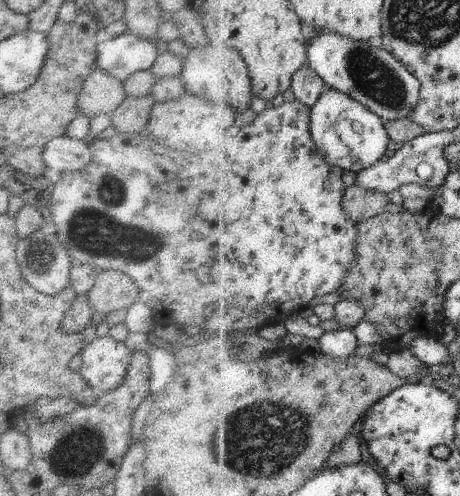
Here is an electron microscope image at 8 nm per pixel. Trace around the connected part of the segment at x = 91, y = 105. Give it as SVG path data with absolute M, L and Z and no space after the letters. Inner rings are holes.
M93 69L78 95L77 107L80 113L93 119L113 113L125 98L125 88L120 79L111 77L105 70Z

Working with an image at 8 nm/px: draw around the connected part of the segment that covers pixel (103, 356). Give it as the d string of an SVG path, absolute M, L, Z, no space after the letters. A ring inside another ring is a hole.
M96 337L82 350L80 374L90 388L110 392L121 385L127 375L131 352L124 342L111 338Z

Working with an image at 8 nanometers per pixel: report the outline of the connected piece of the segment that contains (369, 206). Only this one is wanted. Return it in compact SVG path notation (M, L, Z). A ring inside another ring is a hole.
M358 184L346 190L343 207L348 218L358 224L372 217L384 214L386 206L390 204L387 194L374 195L368 189Z

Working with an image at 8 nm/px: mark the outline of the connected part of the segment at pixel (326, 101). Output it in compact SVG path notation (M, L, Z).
M328 87L312 109L311 131L314 140L325 154L326 160L334 166L343 168L345 172L359 174L374 167L386 156L391 134L386 128L385 120L368 108L368 105L356 101L349 94Z

